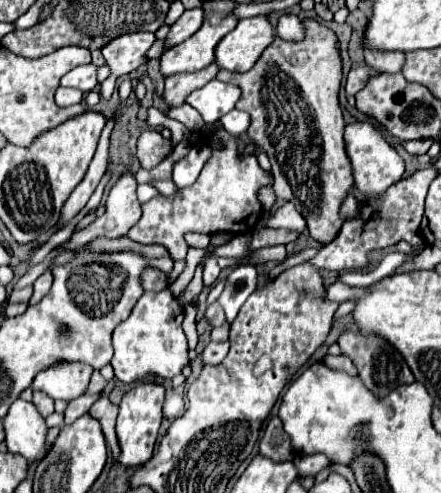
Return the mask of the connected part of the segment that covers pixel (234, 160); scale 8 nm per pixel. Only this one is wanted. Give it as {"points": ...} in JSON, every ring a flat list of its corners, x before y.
{"points":[[225,130,213,132,213,144,215,152,207,160,207,166,203,166,197,182,189,188,183,188,177,198,153,198,143,204,143,214,129,230,129,238,141,244,163,244,171,252,173,260,181,260,187,254,187,242,185,232,231,232,231,234,243,234,253,230,257,224,263,208,259,202,259,190,273,184,273,174,263,170,257,162,257,156,245,156,239,160,235,138,229,136]]}

